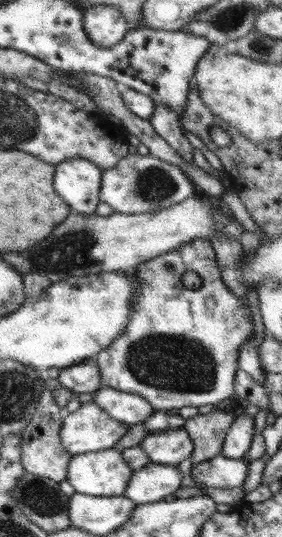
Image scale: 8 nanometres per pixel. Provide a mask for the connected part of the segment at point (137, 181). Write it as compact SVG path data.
M128 154L102 173L99 202L106 202L124 214L160 212L187 198L199 195L190 177L177 166L152 155Z

